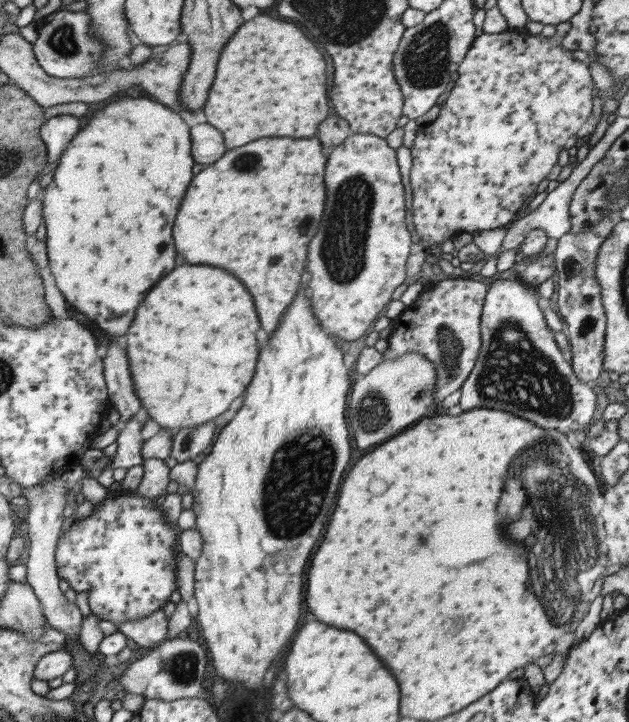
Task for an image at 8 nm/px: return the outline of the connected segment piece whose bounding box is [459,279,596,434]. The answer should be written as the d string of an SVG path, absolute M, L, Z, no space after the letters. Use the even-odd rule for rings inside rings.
M498 279L488 288L480 323L481 349L474 368L463 382L459 407L462 410L504 410L518 418L530 420L540 428L554 428L563 434L568 434L570 430L586 430L596 412L596 392L592 389L593 384L582 382L575 375L571 362L564 358L554 339L554 332L546 325L543 311L530 292L530 285L521 279Z

